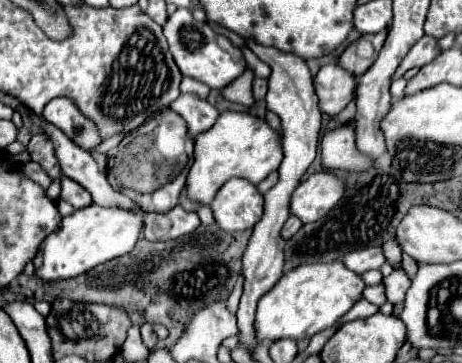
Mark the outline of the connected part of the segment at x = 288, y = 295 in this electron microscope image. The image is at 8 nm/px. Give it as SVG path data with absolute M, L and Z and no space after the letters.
M339 259L329 263L299 265L285 273L277 285L259 299L255 317L257 337L265 343L277 339L309 339L343 317L361 299L363 287L365 283L361 275L349 271Z

